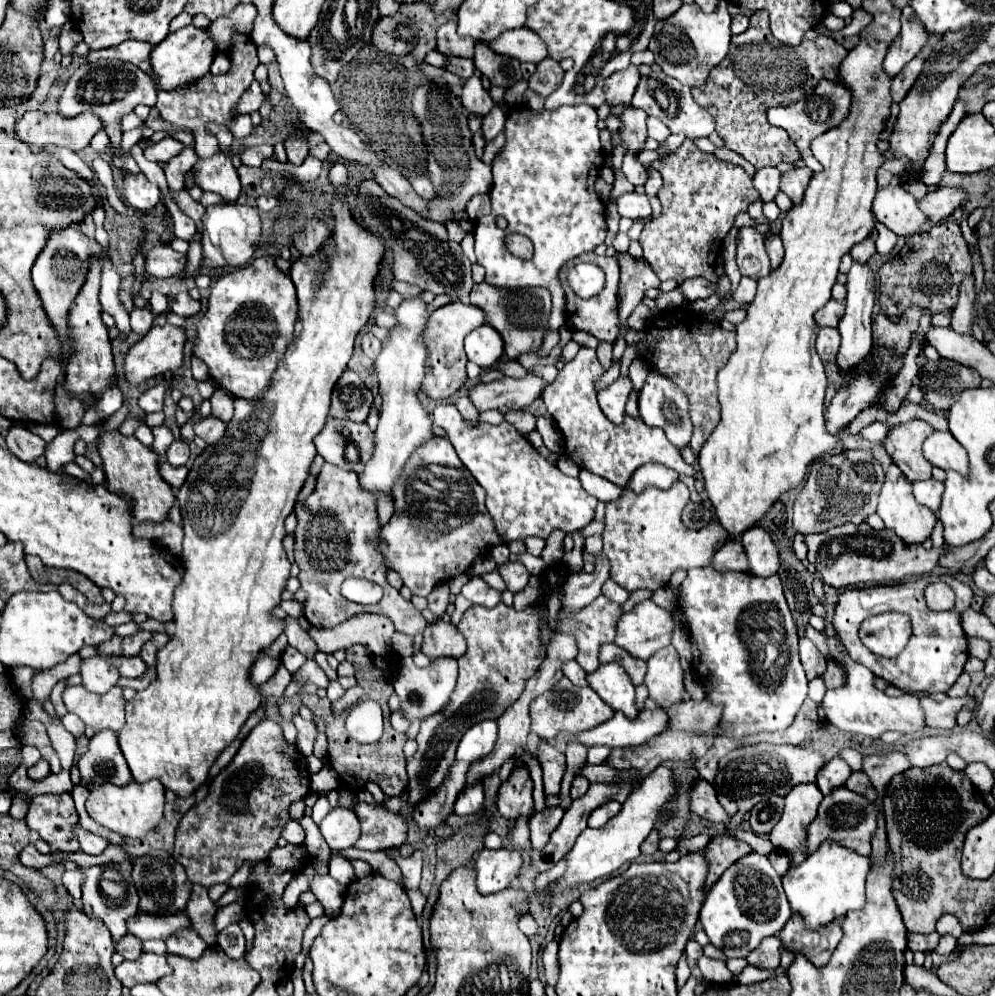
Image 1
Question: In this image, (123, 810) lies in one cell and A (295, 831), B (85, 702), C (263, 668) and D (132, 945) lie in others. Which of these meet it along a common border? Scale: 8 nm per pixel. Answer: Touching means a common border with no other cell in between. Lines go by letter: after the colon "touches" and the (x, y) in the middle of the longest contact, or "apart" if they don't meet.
A: apart
B: apart
C: apart
D: apart

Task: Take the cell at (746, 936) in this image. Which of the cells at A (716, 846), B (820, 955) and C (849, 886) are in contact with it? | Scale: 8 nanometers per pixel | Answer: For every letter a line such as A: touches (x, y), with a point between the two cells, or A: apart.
A: touches (728, 867)
B: touches (785, 924)
C: touches (786, 895)

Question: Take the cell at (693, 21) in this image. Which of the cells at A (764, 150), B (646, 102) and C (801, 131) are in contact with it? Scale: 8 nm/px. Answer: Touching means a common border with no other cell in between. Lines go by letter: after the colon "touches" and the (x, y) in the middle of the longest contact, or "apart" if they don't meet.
A: touches (715, 65)
B: touches (675, 79)
C: apart

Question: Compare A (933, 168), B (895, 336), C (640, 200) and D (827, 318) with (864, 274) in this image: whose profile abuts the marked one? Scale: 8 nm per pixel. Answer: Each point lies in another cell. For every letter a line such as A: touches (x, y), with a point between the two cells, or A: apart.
A: apart
B: touches (872, 332)
C: apart
D: touches (842, 315)

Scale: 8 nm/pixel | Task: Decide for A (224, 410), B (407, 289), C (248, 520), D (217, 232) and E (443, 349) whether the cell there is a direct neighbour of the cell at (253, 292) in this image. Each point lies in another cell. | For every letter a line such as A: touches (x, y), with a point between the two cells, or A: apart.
A: touches (226, 392)
B: apart
C: touches (287, 346)
D: touches (241, 265)
E: apart

